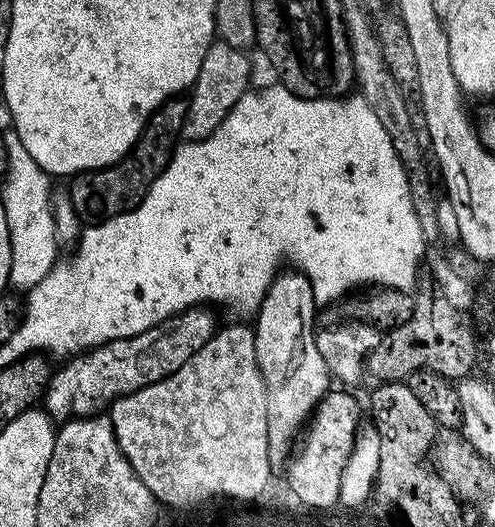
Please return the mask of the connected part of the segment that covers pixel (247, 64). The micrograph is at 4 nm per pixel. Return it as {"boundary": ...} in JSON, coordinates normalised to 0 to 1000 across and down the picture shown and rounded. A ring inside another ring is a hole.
{"boundary":[[[444,76],[428,78],[410,97],[406,129],[394,135],[394,159],[384,165],[378,218],[370,237],[368,260],[382,269],[418,262],[463,220],[471,197],[499,176],[507,156],[507,118],[493,97],[465,89]]]}

